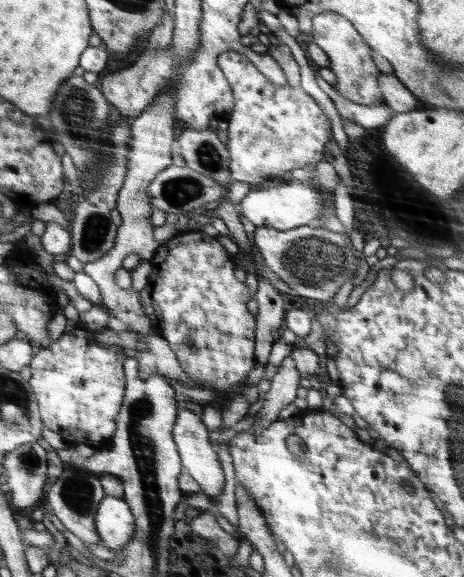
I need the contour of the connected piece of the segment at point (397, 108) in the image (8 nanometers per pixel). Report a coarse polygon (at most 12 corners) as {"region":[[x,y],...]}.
{"region":[[380,74],[394,113],[416,110],[416,96],[395,75]]}

